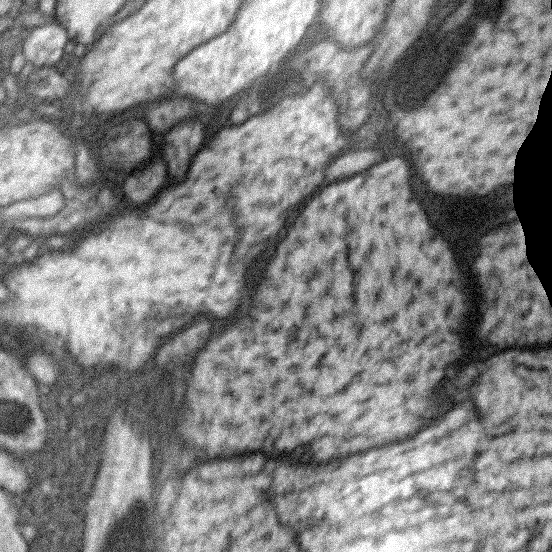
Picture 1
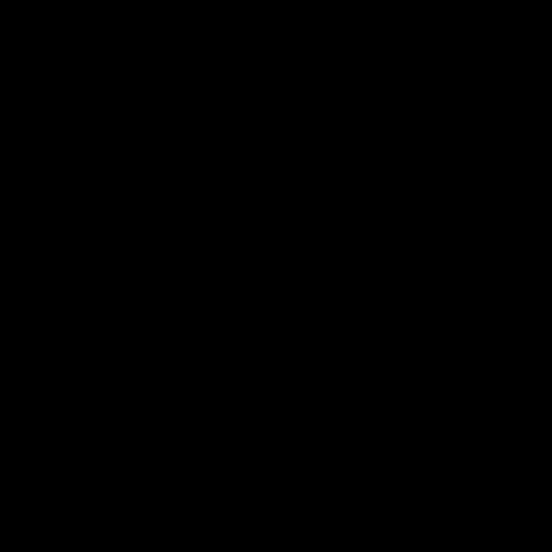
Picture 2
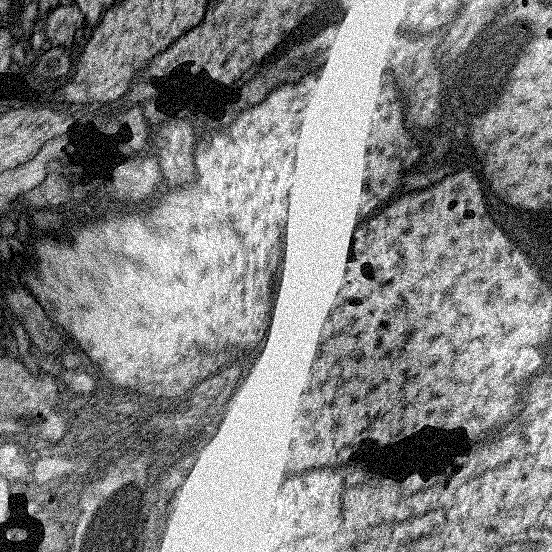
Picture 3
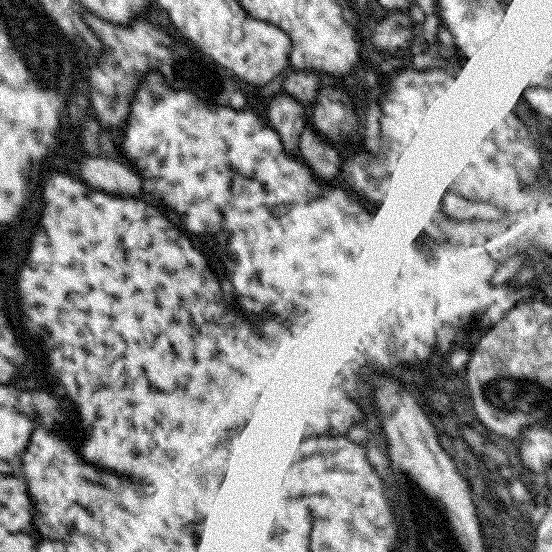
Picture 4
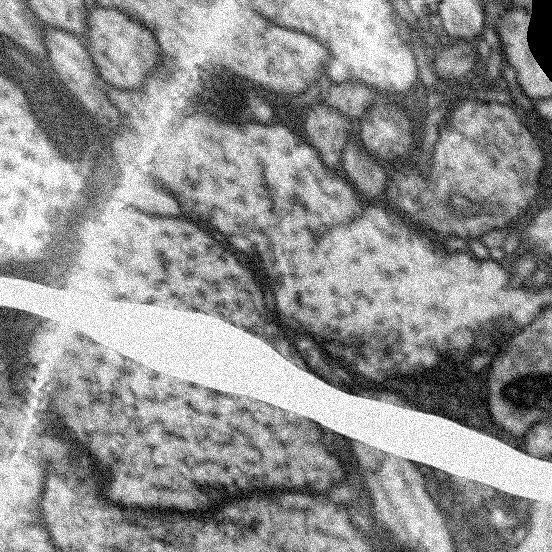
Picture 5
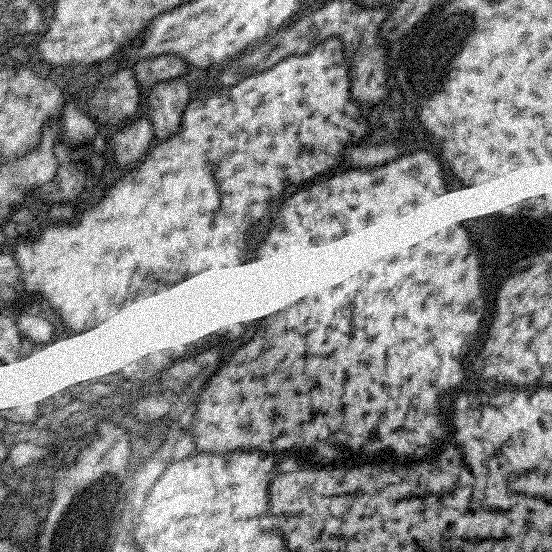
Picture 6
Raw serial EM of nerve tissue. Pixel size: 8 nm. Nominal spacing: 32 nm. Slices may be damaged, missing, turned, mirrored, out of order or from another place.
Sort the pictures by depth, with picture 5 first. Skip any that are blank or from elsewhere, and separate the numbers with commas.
5, 4, 1, 6, 3

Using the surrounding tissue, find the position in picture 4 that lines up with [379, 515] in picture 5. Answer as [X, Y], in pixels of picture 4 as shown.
[396, 456]

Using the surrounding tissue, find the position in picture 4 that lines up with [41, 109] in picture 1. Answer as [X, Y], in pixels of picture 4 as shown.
[402, 59]

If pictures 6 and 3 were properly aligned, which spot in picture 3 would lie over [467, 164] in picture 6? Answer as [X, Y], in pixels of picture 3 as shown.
[503, 180]

